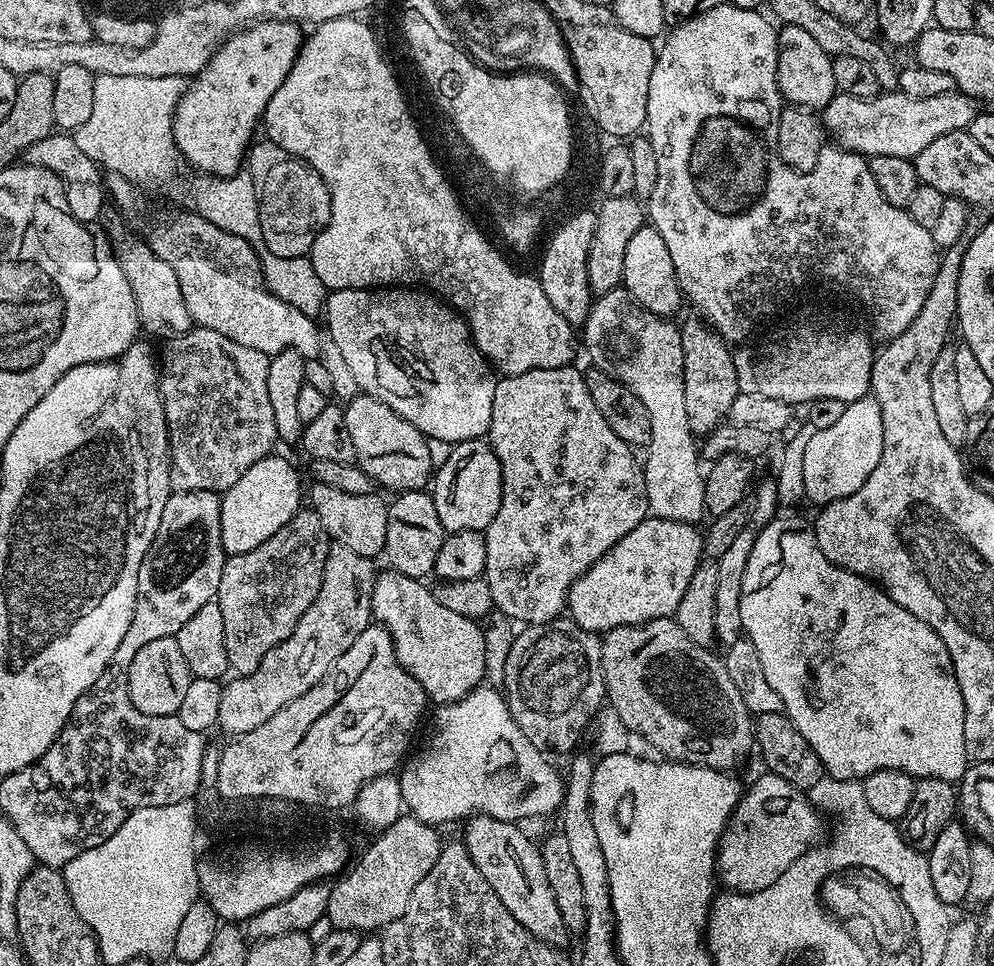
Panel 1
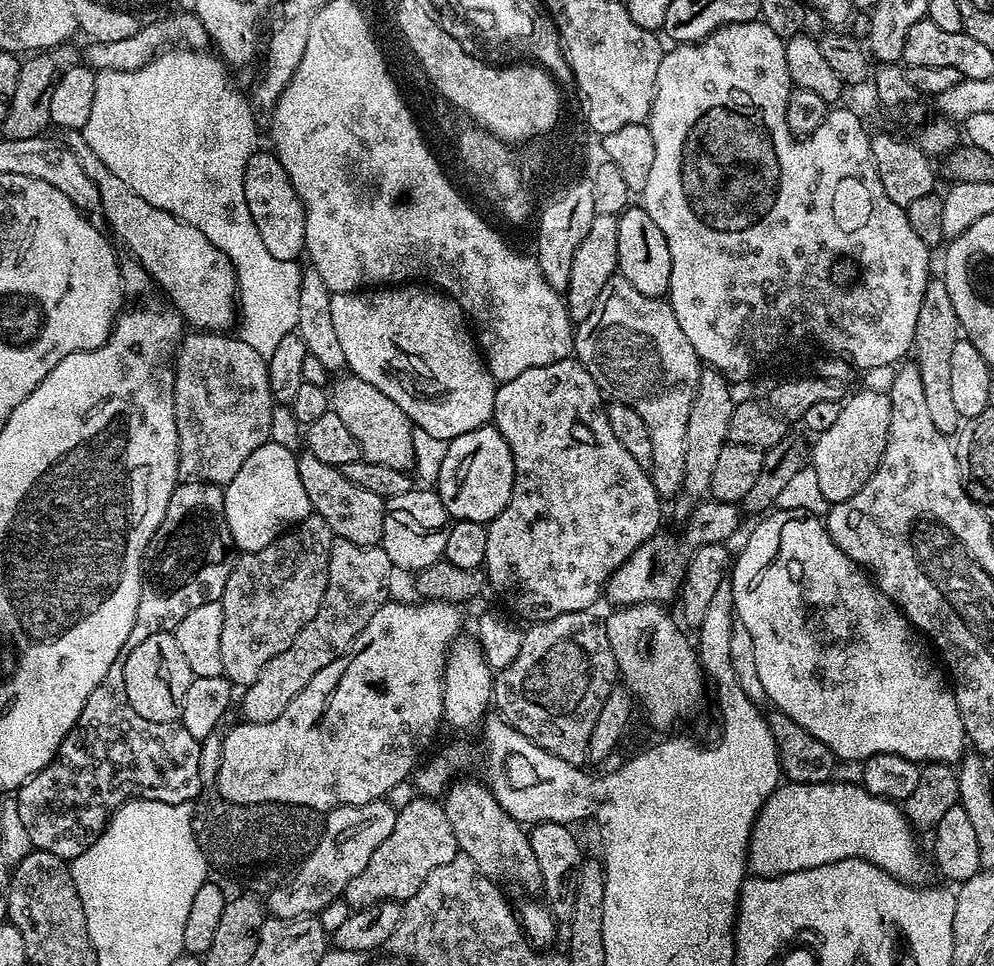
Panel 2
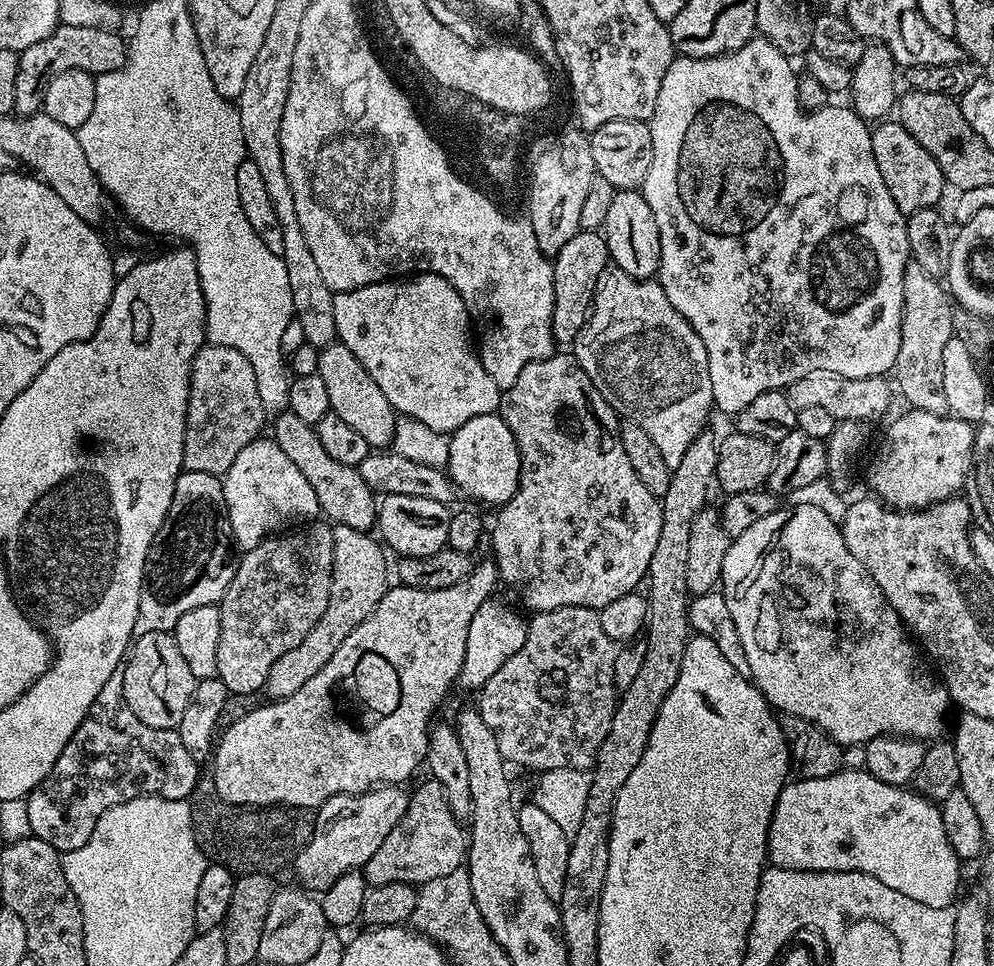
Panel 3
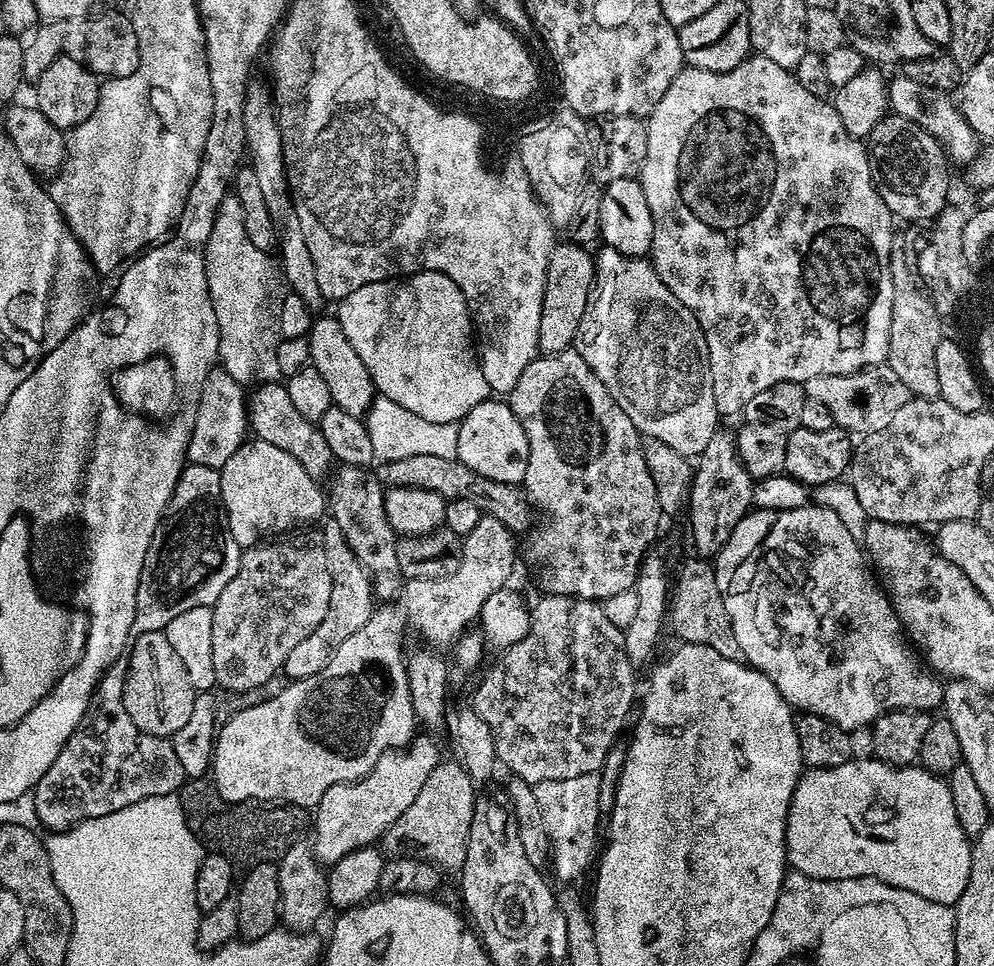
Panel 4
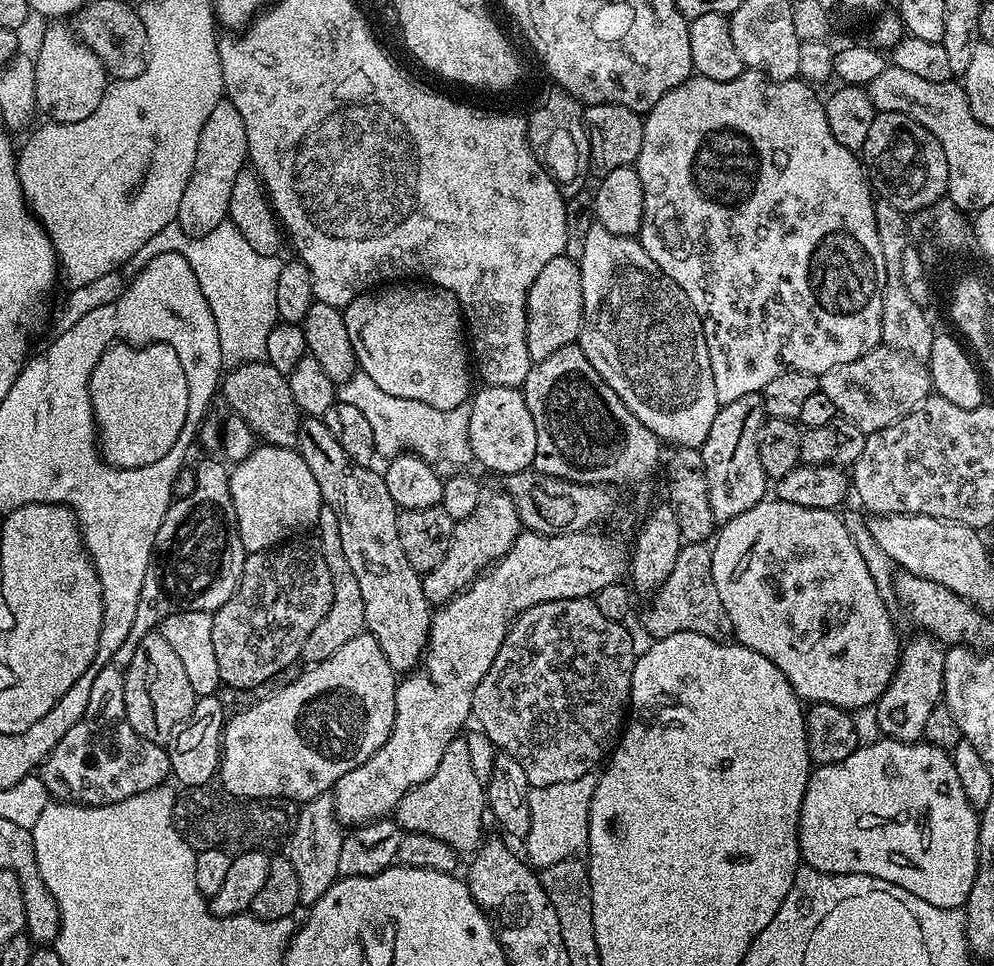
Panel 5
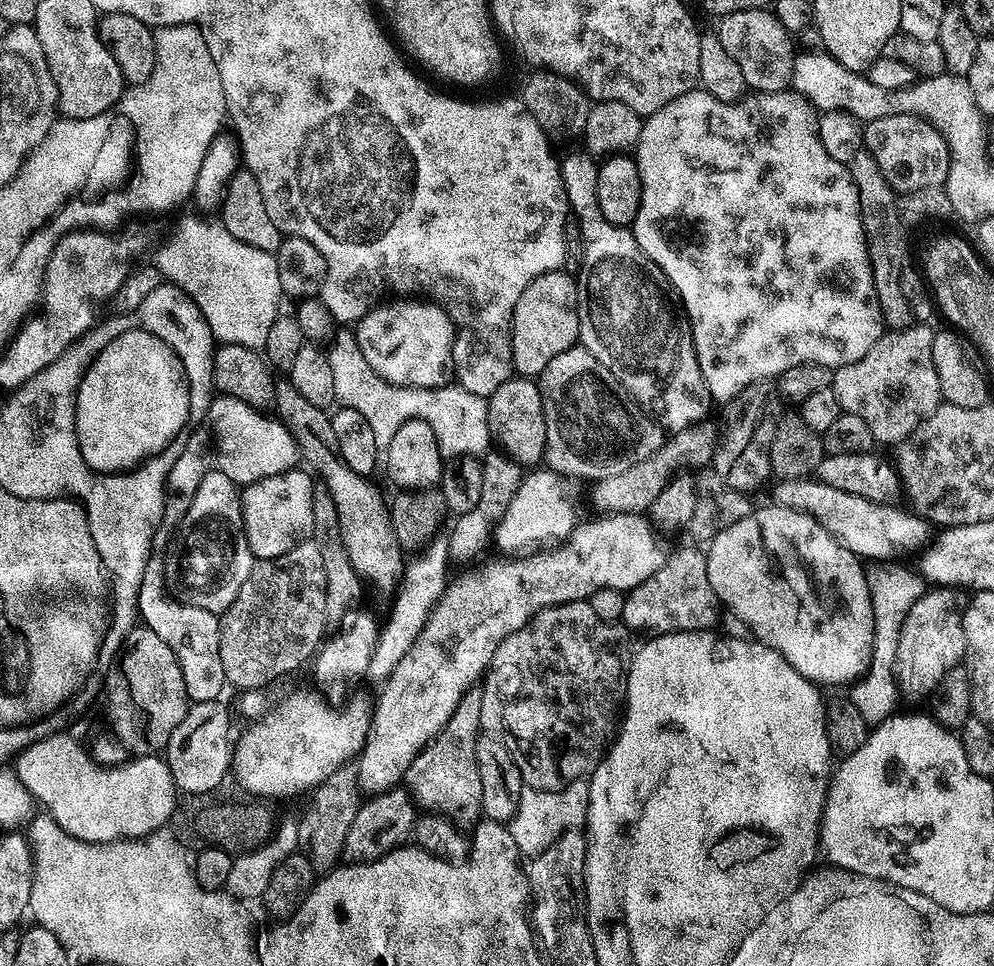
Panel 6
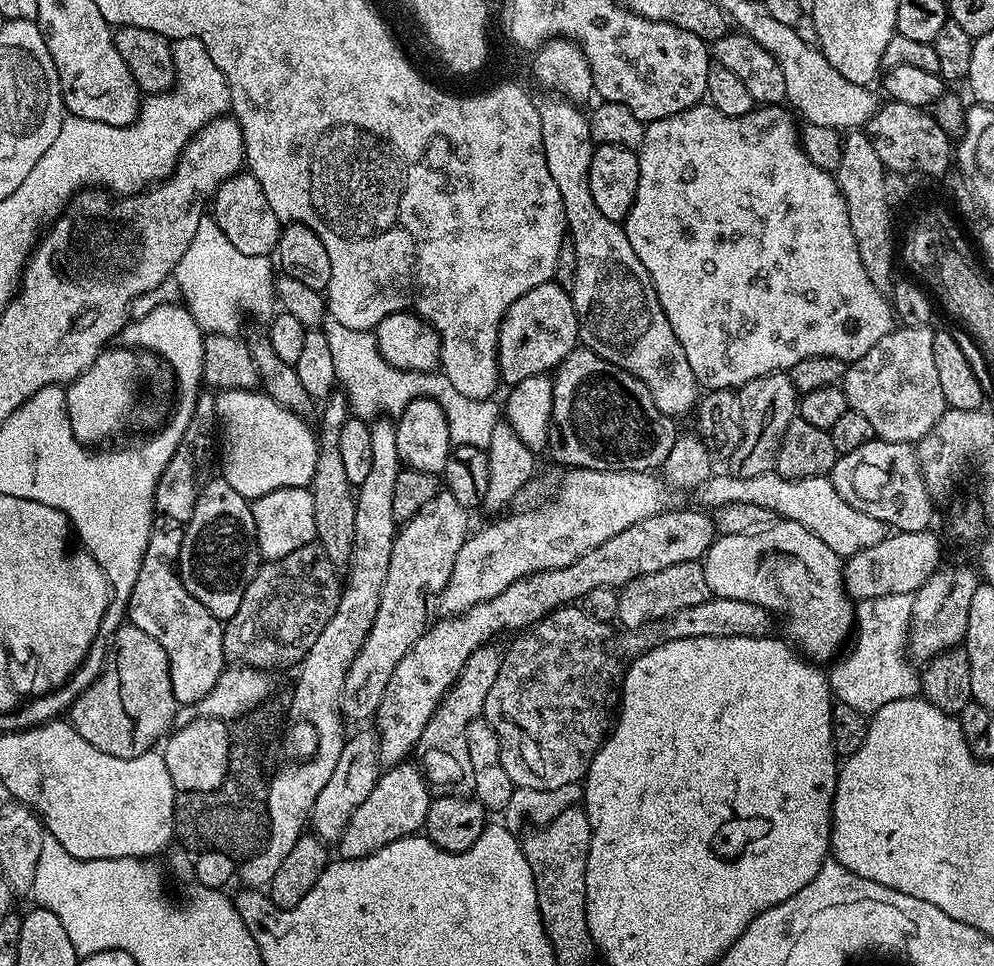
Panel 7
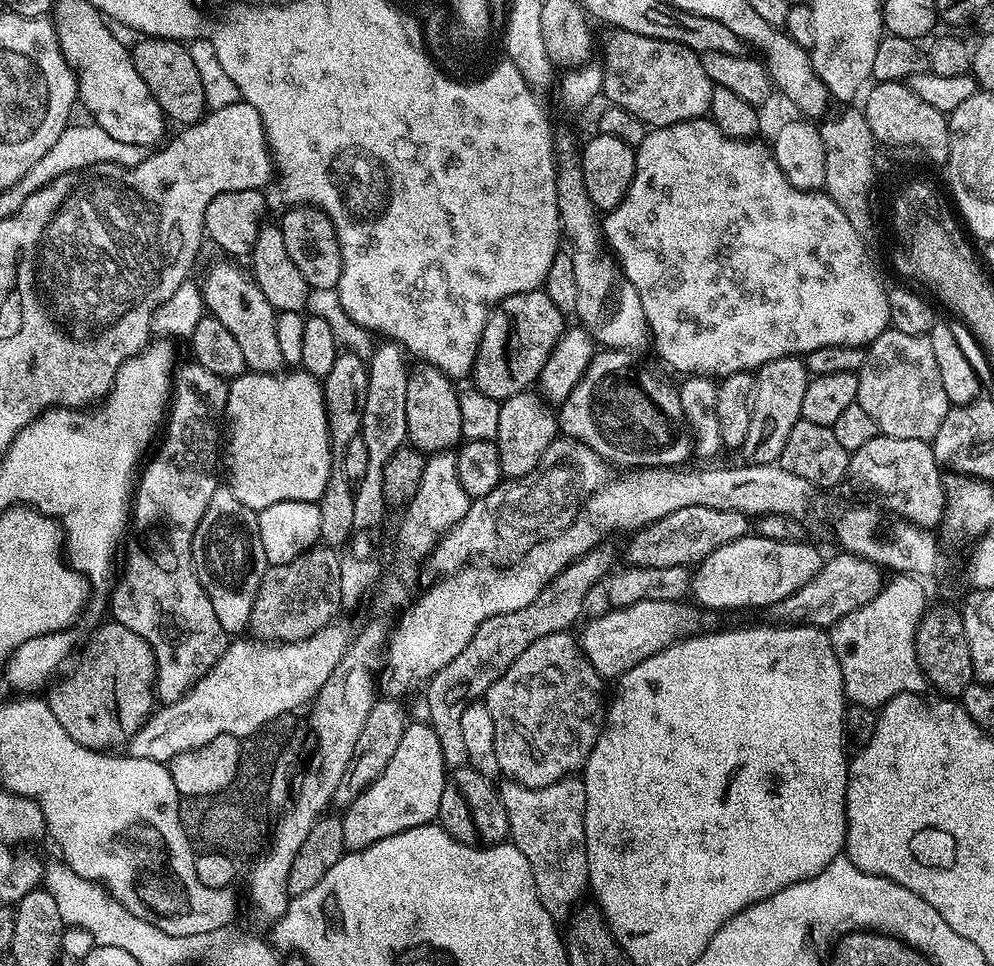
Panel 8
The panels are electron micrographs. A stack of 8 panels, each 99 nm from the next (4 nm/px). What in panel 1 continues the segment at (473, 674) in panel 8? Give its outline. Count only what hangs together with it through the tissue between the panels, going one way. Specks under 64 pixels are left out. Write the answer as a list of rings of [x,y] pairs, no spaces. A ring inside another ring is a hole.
[[[401,814],[389,828],[383,829],[377,835],[380,837],[361,854],[360,861],[356,865],[353,863],[335,881],[337,884],[331,885],[326,915],[333,928],[372,934],[375,928],[382,930],[390,922],[402,918],[410,903],[410,894],[414,894],[414,886],[418,886],[418,882],[430,874],[430,866],[438,862],[442,847],[438,833],[435,827],[411,814]]]

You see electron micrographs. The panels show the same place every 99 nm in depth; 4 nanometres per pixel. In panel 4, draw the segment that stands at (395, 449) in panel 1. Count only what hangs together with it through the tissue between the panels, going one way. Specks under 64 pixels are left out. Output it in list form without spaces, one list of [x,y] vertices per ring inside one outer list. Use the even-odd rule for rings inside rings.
[[[328,314],[322,317],[319,315],[313,319],[312,329],[308,331],[306,339],[310,346],[310,367],[318,370],[318,374],[322,374],[326,386],[330,389],[333,405],[346,410],[346,414],[354,414],[361,418],[367,417],[370,406],[378,393],[370,378],[370,370],[366,370],[354,346],[350,346],[346,334],[342,334],[342,326],[336,321],[335,315]]]

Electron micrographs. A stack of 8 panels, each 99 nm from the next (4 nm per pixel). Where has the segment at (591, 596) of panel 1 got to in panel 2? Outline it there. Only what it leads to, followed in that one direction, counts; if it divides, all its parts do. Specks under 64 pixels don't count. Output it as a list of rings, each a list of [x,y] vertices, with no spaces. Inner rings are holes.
[[[705,499],[697,503],[696,508],[684,524],[684,533],[680,540],[667,536],[664,530],[640,544],[622,566],[618,566],[606,585],[606,600],[612,606],[627,606],[630,604],[667,605],[667,600],[675,601],[680,595],[680,586],[684,582],[684,572],[688,569],[689,554],[707,544],[728,542],[728,539],[740,528],[742,508],[740,504],[731,504],[721,500]]]

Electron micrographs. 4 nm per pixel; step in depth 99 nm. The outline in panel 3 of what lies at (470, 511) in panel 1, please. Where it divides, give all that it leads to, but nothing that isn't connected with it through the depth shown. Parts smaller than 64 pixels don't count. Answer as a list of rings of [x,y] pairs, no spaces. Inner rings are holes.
[[[496,412],[482,414],[478,418],[470,418],[456,432],[451,433],[448,441],[447,473],[476,500],[485,500],[488,504],[503,506],[518,490],[520,477],[520,451],[518,442],[514,442],[514,434],[510,434],[510,426]]]

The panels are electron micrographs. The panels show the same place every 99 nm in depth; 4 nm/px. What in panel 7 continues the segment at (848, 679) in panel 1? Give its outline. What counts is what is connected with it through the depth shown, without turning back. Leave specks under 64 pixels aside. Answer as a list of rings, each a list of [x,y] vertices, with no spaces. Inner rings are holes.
[[[777,519],[775,523],[773,528],[761,532],[736,532],[713,540],[702,558],[709,593],[754,602],[754,606],[762,606],[773,614],[781,612],[788,616],[791,639],[809,657],[831,661],[844,639],[853,635],[858,619],[844,589],[842,558],[806,526],[793,520]]]

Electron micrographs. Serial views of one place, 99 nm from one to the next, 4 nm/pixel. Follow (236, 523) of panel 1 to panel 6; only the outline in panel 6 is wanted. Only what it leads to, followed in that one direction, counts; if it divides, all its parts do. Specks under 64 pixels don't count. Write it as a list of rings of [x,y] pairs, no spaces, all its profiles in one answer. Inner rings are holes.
[[[280,471],[272,476],[263,476],[240,492],[240,509],[244,515],[246,542],[256,560],[278,558],[286,554],[286,550],[290,550],[296,544],[304,543],[313,535],[314,480],[307,471],[304,471],[305,473],[296,471]]]

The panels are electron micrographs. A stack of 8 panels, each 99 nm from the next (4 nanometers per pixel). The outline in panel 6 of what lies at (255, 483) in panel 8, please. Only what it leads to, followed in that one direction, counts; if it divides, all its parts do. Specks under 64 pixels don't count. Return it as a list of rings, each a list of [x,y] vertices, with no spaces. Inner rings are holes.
[[[217,395],[208,407],[206,423],[214,441],[218,471],[226,474],[226,478],[230,478],[230,482],[237,486],[247,486],[263,476],[287,471],[298,460],[296,443],[286,426],[279,419],[272,417],[271,420],[268,414],[251,408],[246,402],[238,402],[238,398]]]

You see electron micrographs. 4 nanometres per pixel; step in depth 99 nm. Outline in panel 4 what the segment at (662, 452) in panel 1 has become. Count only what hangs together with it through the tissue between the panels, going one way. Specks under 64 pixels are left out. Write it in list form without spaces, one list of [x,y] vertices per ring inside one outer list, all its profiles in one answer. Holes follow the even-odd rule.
[[[607,246],[601,247],[601,249],[601,252],[597,251],[594,256],[596,283],[591,296],[588,297],[586,314],[582,314],[582,322],[578,326],[574,350],[586,362],[586,366],[590,366],[590,370],[594,370],[594,374],[598,374],[602,386],[606,386],[606,390],[610,390],[610,398],[614,398],[614,402],[618,402],[618,406],[622,406],[626,418],[630,418],[630,422],[634,422],[634,426],[641,434],[650,440],[666,442],[666,446],[670,446],[670,450],[683,456],[699,457],[700,452],[706,450],[710,438],[714,438],[714,434],[718,431],[719,424],[716,423],[721,423],[722,420],[719,410],[714,406],[714,378],[710,378],[710,358],[708,357],[706,338],[702,334],[702,326],[698,326],[698,318],[694,318],[691,310],[682,306],[682,302],[678,302],[678,298],[674,298],[670,286],[666,286],[666,282],[662,282],[662,278],[658,278],[655,268],[647,259],[627,256]]]

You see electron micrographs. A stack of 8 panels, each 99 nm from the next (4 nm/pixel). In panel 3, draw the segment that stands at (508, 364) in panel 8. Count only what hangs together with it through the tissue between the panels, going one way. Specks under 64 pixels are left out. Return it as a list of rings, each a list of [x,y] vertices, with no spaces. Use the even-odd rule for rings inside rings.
[[[582,230],[558,250],[558,254],[552,260],[552,273],[554,274],[554,314],[552,315],[552,339],[557,345],[575,345],[580,331],[584,329],[589,314],[592,313],[592,300],[596,297],[598,278],[602,278],[605,268],[609,267],[608,247],[603,235],[596,230]]]

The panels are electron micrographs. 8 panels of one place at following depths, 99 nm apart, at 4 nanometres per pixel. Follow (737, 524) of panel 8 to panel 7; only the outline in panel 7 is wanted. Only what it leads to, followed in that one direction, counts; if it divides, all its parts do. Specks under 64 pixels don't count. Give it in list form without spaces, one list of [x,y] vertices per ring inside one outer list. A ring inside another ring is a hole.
[[[684,508],[681,512],[665,510],[657,516],[634,522],[620,534],[614,534],[602,546],[582,554],[578,562],[554,570],[536,572],[533,576],[524,576],[518,582],[506,586],[502,594],[484,600],[478,606],[461,612],[458,616],[440,618],[426,629],[406,650],[406,658],[394,666],[390,682],[386,682],[386,694],[374,717],[374,731],[380,738],[380,762],[384,766],[403,764],[416,750],[417,742],[426,730],[426,722],[440,705],[440,700],[452,689],[452,683],[462,674],[462,666],[482,645],[495,641],[499,632],[527,630],[549,612],[583,601],[590,590],[598,586],[621,589],[634,578],[642,574],[654,574],[674,566],[678,562],[700,560],[708,553],[708,547],[717,539],[718,531],[712,525],[707,511],[691,512]]]

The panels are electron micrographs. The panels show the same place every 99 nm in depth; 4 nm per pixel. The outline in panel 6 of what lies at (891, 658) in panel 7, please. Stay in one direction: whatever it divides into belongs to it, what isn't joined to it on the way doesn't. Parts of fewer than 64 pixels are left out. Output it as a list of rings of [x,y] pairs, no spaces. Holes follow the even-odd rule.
[[[873,561],[865,567],[867,574],[868,589],[871,594],[871,606],[874,611],[874,649],[873,658],[864,676],[860,678],[849,692],[848,698],[853,702],[858,714],[862,716],[870,728],[877,726],[884,721],[888,715],[893,713],[898,693],[896,691],[895,676],[892,673],[892,657],[895,655],[895,648],[898,644],[899,635],[902,630],[902,623],[910,606],[923,596],[926,591],[926,582],[917,572],[908,570],[904,566],[894,567],[891,561]]]

